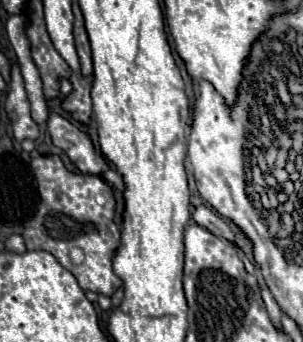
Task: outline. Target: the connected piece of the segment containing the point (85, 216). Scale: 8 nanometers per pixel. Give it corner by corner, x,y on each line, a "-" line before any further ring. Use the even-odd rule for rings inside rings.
38,156
32,160
32,170
38,182
40,208
38,214
28,222
22,232
28,250
46,250
56,256
56,260
70,270
80,288
92,290
96,294
112,296
122,288
122,280
112,270
112,260
120,248
120,230
114,222
116,200
110,184
94,174
72,174
64,168
58,156
-
70,248
82,248
86,254
84,264
74,266
68,258

